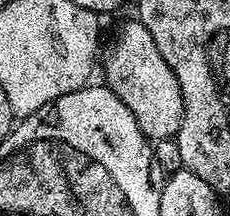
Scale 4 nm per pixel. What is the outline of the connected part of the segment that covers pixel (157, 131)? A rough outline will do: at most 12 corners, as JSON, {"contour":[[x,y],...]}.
{"contour":[[122,23],[104,84],[150,142],[183,127],[183,91],[151,31]]}

